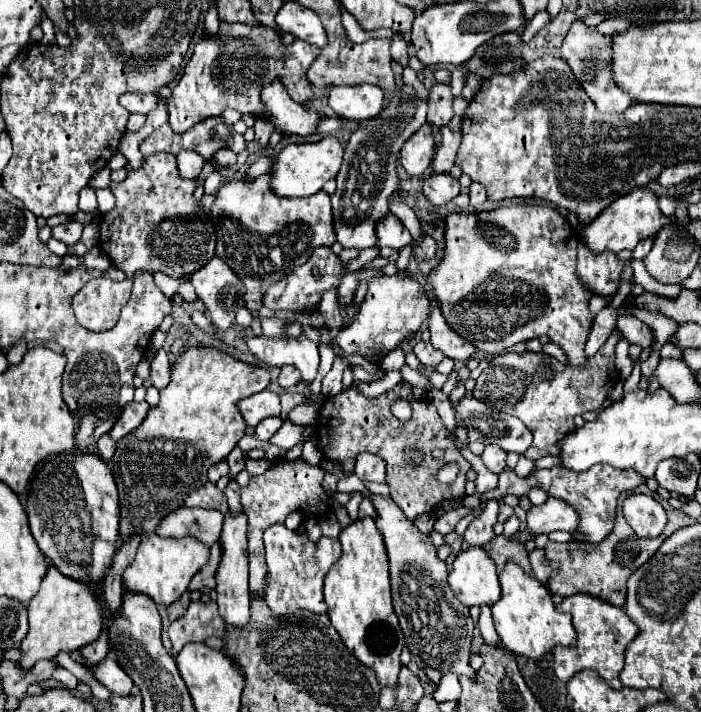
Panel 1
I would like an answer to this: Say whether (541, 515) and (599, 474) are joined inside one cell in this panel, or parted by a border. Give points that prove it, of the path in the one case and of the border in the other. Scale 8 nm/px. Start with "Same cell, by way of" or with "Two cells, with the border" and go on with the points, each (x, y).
Two cells, with the border (548, 497), (564, 500), (578, 514), (578, 528), (572, 533)

